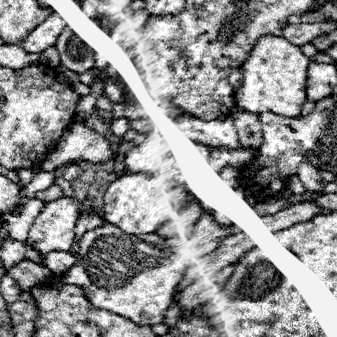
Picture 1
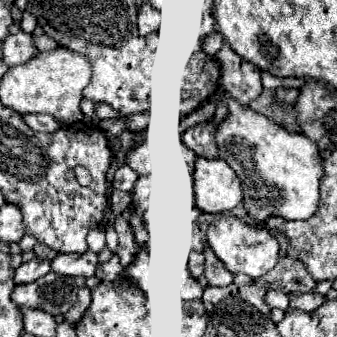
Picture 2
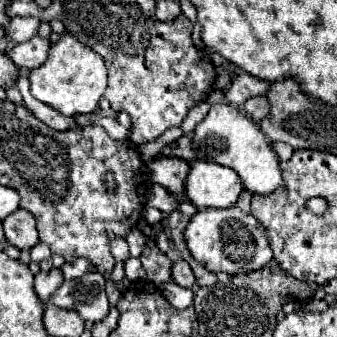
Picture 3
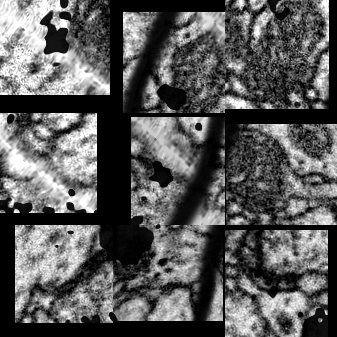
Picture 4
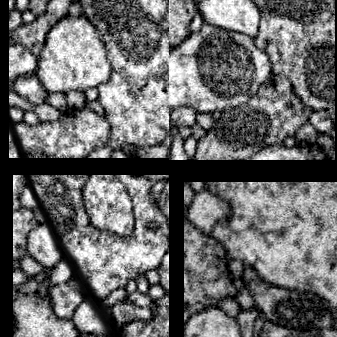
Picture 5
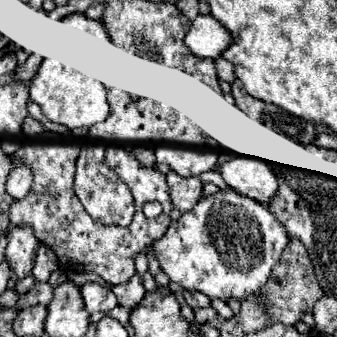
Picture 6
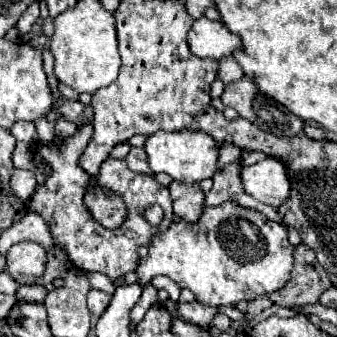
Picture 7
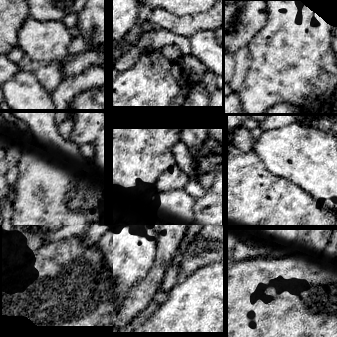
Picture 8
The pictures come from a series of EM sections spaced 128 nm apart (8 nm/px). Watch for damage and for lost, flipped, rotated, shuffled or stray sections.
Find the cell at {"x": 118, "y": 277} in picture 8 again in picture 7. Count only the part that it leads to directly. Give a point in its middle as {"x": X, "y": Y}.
{"x": 267, "y": 182}

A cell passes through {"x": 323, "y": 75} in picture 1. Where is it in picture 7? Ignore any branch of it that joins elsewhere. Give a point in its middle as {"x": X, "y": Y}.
{"x": 5, "y": 83}

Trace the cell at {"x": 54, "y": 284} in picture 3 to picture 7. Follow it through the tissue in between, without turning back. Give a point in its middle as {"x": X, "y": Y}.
{"x": 29, "y": 322}

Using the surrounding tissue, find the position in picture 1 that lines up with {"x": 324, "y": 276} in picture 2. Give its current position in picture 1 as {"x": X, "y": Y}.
{"x": 25, "y": 290}

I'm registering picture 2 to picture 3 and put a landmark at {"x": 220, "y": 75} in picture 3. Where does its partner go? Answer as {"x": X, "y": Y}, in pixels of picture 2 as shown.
{"x": 237, "y": 75}

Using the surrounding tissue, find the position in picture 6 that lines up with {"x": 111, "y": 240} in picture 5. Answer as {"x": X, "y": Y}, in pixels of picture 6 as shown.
{"x": 111, "y": 223}

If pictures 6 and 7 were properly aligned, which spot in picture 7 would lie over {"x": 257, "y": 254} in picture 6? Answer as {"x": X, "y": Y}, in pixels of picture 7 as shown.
{"x": 259, "y": 254}

